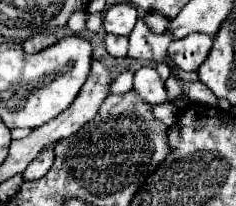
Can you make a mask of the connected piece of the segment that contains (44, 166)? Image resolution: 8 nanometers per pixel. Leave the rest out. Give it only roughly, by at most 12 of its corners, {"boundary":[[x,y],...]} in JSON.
{"boundary":[[51,149],[41,151],[23,171],[23,179],[39,179],[51,169]]}

